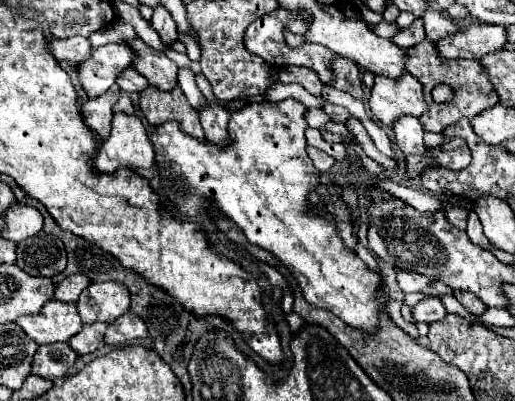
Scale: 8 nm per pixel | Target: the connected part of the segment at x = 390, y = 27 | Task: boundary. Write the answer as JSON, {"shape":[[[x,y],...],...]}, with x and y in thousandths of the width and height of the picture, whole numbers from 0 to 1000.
{"shape":[[[742,50],[736,60],[722,70],[722,77],[738,90],[738,92],[751,92],[751,97],[759,97],[767,82],[771,82],[771,57],[769,55],[750,55]]]}

